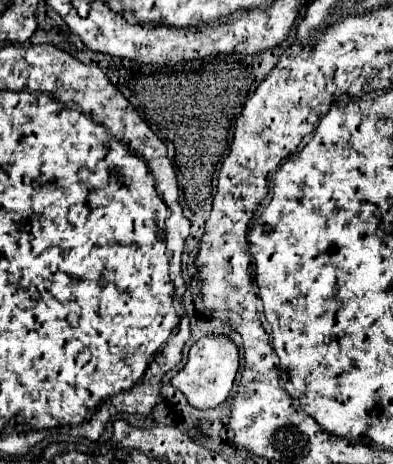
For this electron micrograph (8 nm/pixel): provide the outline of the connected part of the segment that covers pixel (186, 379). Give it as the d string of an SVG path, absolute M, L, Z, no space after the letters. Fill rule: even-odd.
M205 336L191 346L185 368L181 368L173 376L171 382L177 390L181 390L185 394L187 402L193 408L215 408L215 406L219 406L221 402L227 400L227 396L233 388L237 368L239 368L237 346L231 344L231 340L225 338L225 336L219 336L219 338Z

